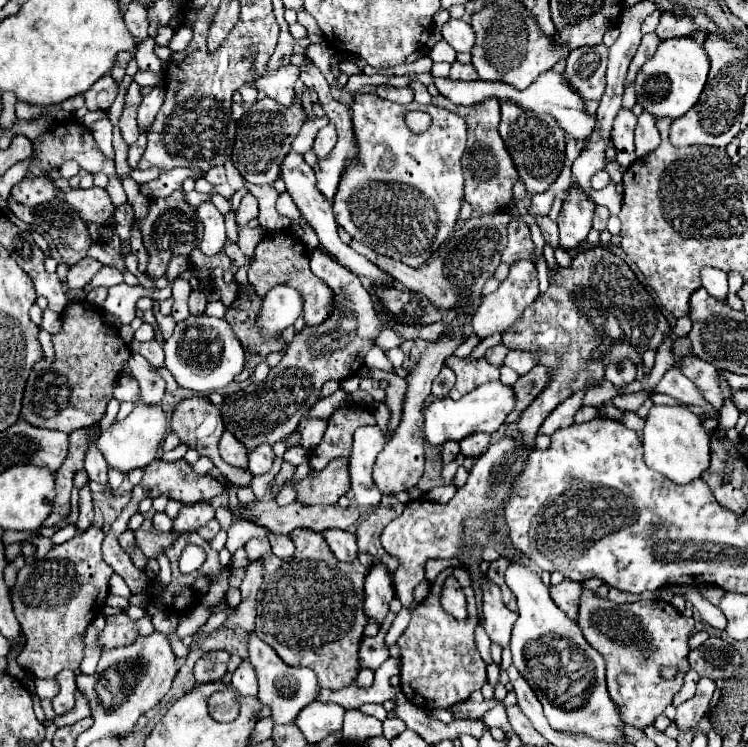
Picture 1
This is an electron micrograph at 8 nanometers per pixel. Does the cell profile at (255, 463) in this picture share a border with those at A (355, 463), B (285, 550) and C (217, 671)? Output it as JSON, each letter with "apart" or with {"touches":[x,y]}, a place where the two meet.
{"A":"apart","B":"apart","C":"apart"}

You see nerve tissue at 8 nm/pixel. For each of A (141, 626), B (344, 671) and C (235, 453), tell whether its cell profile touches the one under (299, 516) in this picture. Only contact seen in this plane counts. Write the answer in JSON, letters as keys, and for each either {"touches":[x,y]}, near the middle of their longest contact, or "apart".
{"A":"apart","B":{"touches":[305,528]},"C":"apart"}

